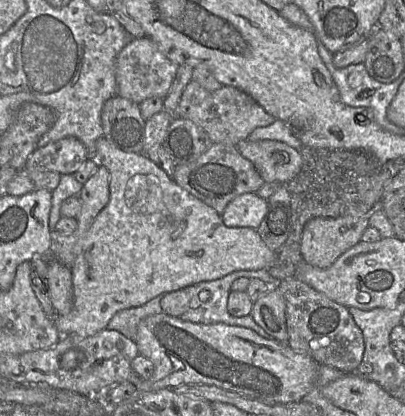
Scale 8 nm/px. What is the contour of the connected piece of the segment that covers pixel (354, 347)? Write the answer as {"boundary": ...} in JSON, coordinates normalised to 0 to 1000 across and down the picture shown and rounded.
{"boundary":[[[728,666],[684,678],[684,695],[706,728],[711,829],[731,846],[765,856],[790,877],[820,880],[854,897],[881,897],[896,868],[901,822],[859,740]]]}

